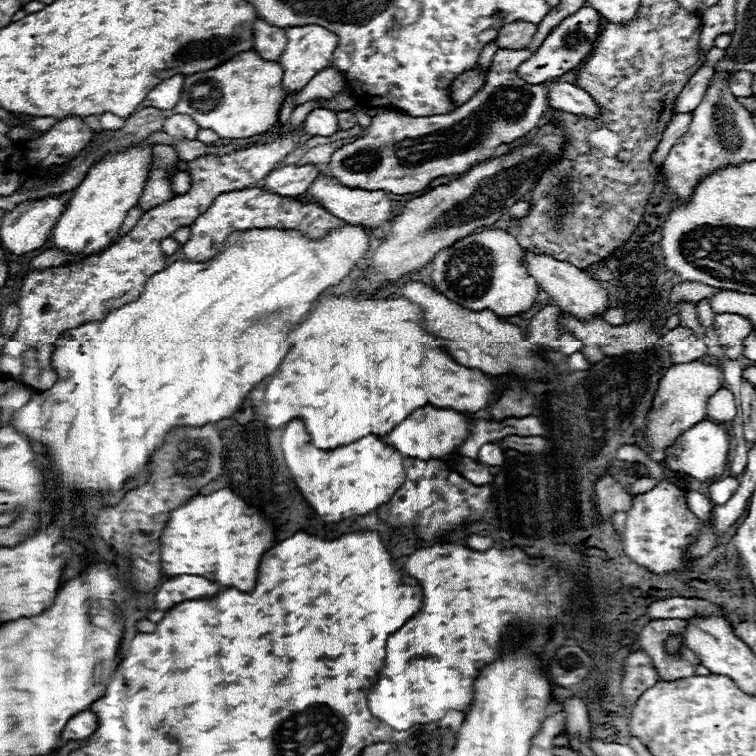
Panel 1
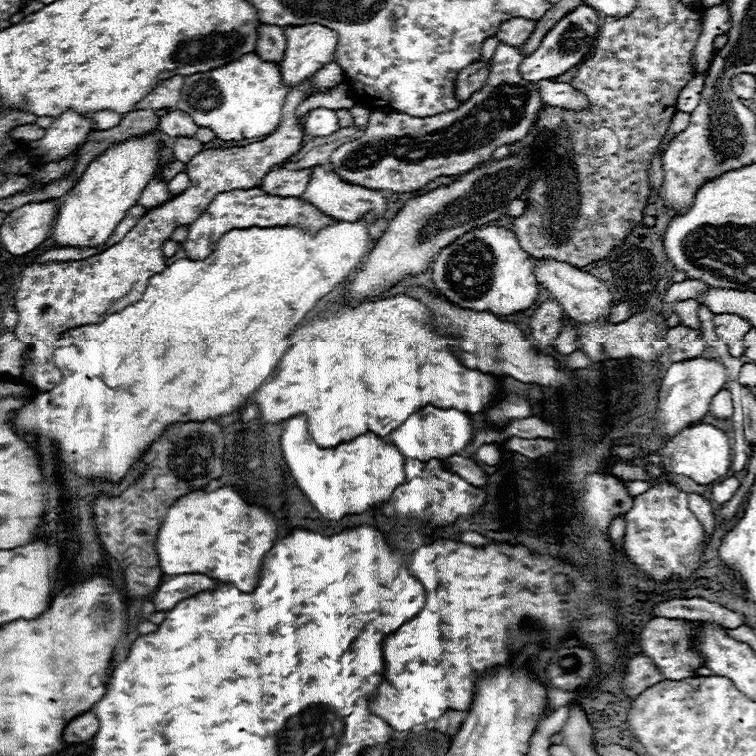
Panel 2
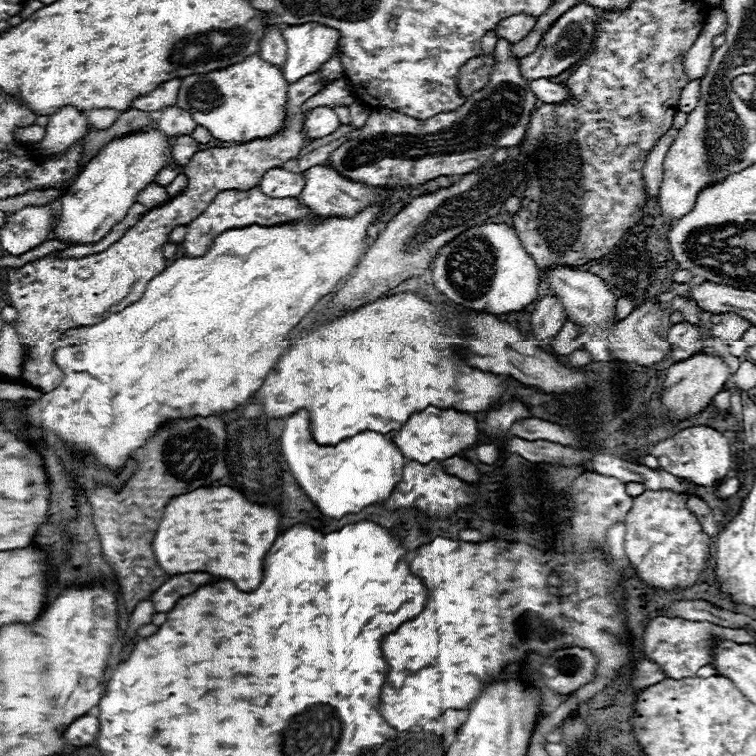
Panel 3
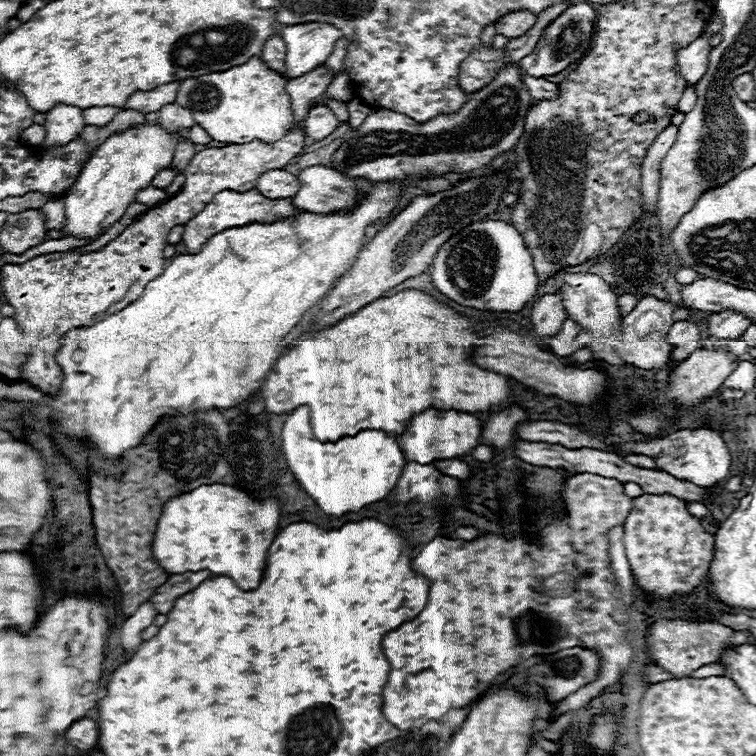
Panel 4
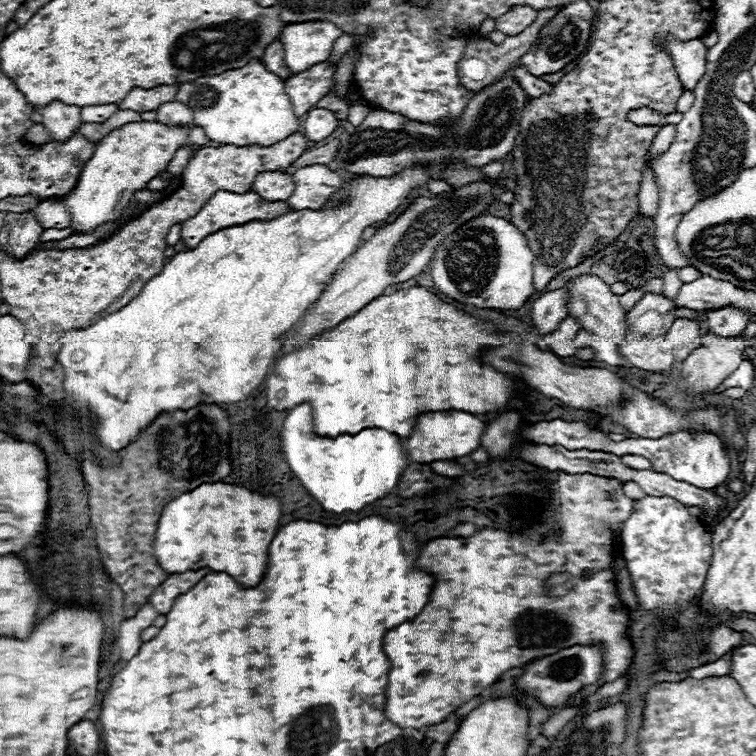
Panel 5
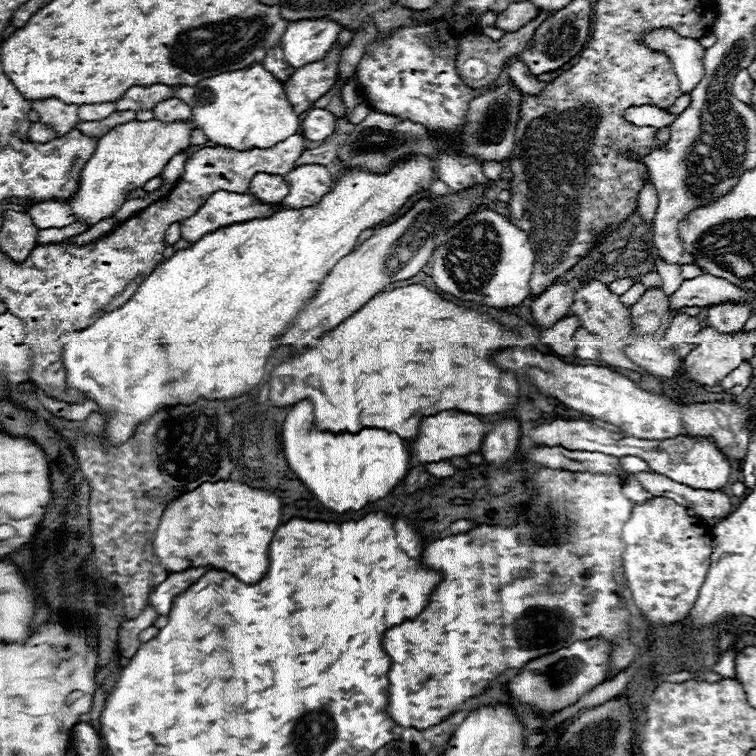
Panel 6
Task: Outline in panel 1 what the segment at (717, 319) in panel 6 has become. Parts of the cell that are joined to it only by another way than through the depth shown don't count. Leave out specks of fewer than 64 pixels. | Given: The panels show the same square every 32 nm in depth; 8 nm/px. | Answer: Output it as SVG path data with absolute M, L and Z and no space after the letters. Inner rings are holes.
M716 314L714 318L714 332L722 346L734 346L740 344L746 336L752 334L752 324L748 318L740 314Z

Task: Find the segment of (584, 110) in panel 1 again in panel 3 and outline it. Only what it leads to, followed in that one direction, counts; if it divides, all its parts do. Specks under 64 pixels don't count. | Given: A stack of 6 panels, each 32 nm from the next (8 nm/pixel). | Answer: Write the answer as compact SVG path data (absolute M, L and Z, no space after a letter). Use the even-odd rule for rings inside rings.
M546 78L530 82L530 88L534 90L536 98L540 102L546 102L546 104L558 104L558 102L566 100L568 94L570 94L570 90L564 84L554 84L554 82L546 80Z

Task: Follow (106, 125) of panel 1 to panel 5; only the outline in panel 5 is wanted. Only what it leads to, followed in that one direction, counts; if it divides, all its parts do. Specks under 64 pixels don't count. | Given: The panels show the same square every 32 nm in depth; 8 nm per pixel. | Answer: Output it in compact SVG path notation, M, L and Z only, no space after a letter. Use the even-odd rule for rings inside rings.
M86 106L80 110L80 114L82 114L82 122L100 124L100 122L106 122L116 110L118 110L118 106Z

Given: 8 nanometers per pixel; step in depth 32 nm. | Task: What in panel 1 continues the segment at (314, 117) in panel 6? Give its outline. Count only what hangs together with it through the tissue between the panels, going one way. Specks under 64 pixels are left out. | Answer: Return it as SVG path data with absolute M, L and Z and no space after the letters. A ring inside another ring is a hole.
M316 108L308 114L302 130L310 136L332 136L334 132L338 132L338 120L336 114L332 110L322 110Z

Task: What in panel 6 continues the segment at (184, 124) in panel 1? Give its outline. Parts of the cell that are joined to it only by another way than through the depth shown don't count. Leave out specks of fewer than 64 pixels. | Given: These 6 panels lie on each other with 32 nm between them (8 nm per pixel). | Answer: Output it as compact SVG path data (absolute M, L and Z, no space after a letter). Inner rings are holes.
M170 98L166 102L160 102L154 108L154 116L156 116L156 120L162 120L162 122L178 122L178 120L190 122L192 110L190 110L190 106L186 106L178 98Z

